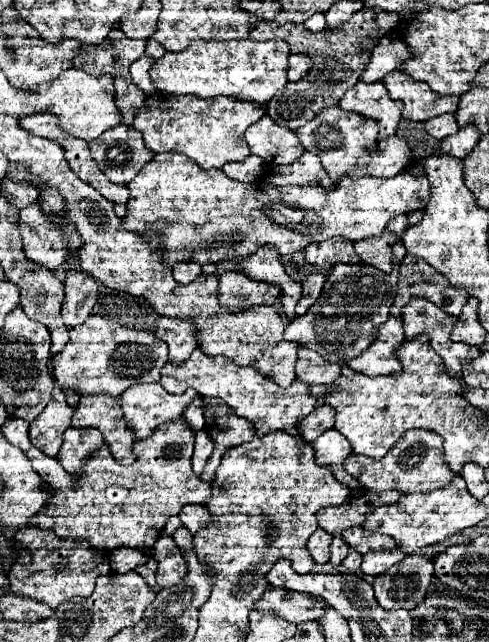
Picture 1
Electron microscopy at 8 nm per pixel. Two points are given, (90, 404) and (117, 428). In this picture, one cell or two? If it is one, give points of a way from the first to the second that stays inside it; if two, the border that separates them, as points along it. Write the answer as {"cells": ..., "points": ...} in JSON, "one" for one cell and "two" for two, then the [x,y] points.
{"cells":"one","points":[[104,411]]}

